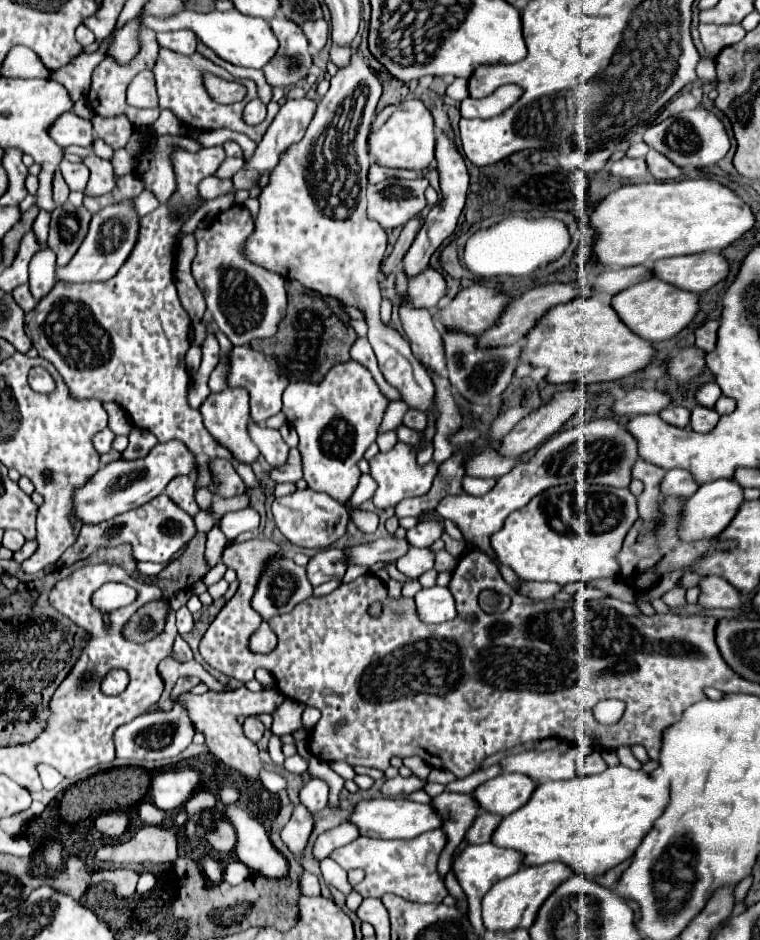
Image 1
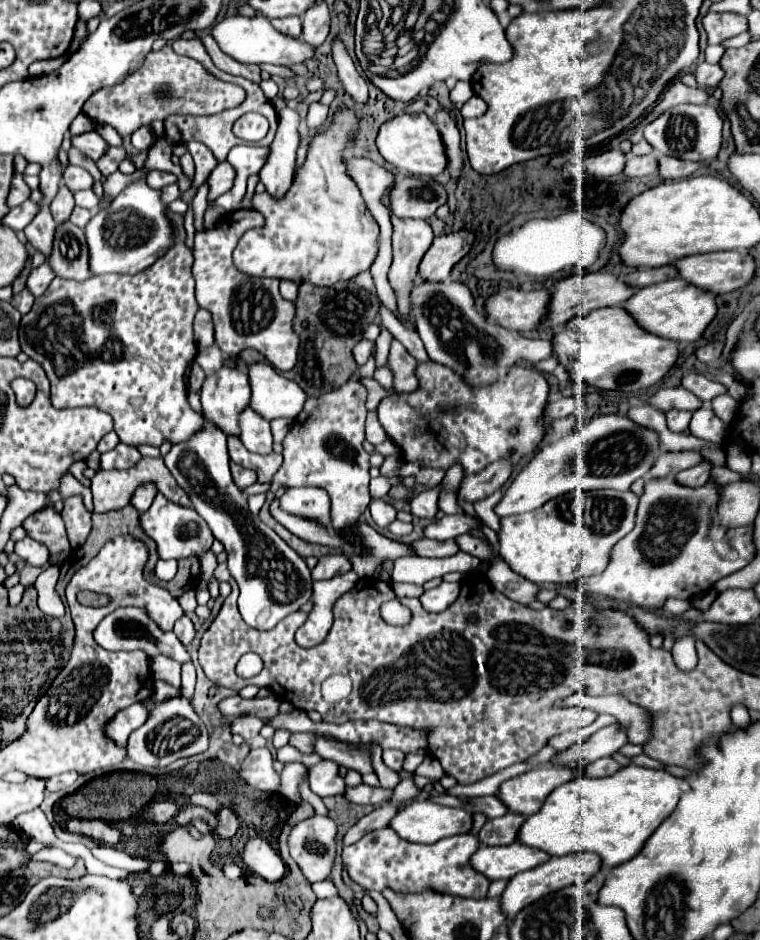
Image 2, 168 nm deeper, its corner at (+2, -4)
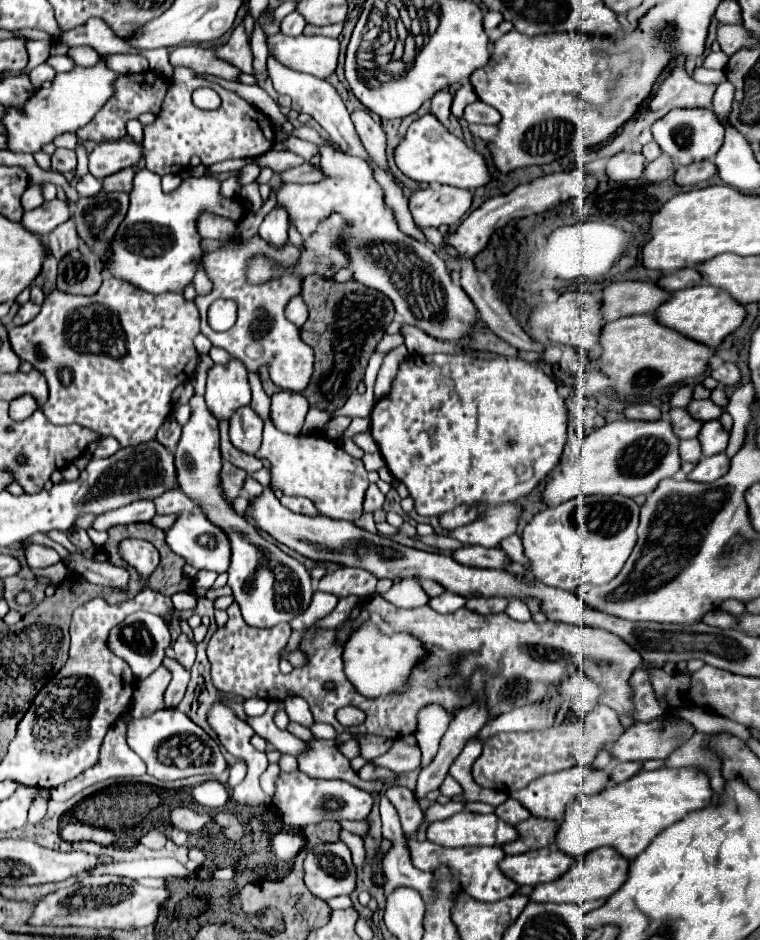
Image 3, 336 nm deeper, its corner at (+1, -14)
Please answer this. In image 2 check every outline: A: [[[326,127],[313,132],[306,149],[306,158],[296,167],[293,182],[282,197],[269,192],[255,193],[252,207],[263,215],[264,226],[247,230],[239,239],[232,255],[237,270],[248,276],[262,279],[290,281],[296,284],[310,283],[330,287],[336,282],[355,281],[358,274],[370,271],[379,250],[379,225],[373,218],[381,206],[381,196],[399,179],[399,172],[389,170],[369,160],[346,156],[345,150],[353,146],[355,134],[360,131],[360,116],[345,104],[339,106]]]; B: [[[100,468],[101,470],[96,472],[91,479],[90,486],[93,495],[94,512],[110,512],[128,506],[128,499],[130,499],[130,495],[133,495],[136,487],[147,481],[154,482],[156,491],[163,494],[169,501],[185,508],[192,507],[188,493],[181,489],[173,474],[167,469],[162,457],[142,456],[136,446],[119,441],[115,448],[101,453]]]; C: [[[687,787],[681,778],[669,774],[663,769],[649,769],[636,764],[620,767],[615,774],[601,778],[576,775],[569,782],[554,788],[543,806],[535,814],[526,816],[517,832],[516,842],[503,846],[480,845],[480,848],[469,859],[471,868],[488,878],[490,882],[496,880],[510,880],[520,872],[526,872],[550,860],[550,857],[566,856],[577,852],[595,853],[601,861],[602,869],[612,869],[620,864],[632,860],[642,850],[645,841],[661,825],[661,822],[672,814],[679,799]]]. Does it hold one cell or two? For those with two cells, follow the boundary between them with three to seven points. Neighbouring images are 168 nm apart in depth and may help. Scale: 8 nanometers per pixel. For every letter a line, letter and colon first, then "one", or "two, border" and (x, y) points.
A: two, border (347, 156), (344, 162), (347, 165), (348, 173), (359, 188), (365, 207), (371, 215)
B: two, border (142, 456), (132, 465), (124, 468), (101, 469)
C: two, border (516, 842), (537, 847), (550, 856)

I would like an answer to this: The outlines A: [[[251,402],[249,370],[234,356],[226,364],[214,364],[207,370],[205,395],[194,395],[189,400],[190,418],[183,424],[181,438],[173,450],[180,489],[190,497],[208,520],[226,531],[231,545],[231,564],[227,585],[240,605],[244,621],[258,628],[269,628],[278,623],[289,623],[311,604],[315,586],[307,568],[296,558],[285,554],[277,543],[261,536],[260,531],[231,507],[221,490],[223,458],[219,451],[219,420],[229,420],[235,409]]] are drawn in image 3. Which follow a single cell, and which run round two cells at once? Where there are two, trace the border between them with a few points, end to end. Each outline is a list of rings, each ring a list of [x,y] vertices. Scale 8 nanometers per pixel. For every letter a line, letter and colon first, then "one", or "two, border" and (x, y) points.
A: two, border (204, 397), (207, 408), (218, 421)

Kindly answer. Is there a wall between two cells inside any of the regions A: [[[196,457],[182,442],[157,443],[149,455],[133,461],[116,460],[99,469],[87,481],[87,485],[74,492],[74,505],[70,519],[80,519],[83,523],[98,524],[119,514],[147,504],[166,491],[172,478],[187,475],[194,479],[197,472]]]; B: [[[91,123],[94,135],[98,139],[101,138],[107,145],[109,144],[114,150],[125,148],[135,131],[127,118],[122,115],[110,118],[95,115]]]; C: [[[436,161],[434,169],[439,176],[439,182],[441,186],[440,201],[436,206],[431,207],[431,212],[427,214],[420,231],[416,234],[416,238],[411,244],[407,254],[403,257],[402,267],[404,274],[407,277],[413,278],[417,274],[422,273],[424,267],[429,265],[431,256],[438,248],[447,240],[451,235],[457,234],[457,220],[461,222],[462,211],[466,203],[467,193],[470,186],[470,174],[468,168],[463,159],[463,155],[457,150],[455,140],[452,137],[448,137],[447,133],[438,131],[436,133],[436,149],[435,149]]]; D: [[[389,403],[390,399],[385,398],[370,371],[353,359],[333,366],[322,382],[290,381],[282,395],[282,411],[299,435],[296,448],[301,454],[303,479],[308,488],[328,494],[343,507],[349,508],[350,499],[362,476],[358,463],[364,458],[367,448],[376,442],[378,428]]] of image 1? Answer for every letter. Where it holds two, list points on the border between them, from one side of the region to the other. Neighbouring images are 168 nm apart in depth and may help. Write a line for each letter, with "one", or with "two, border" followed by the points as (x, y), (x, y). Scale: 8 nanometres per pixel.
A: one
B: one
C: one
D: one

